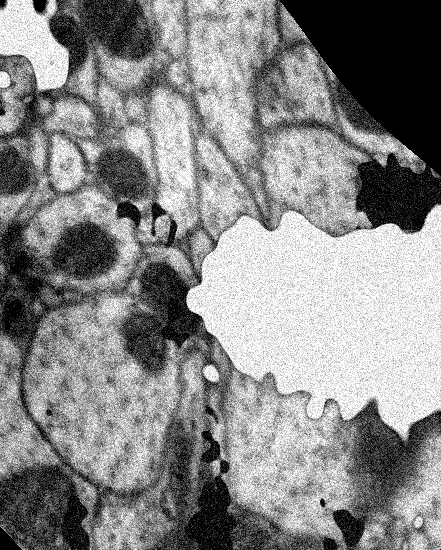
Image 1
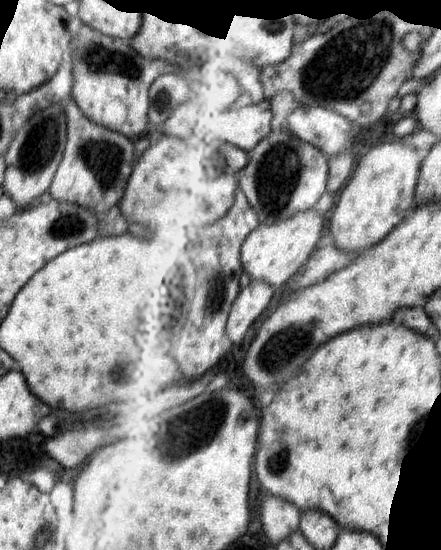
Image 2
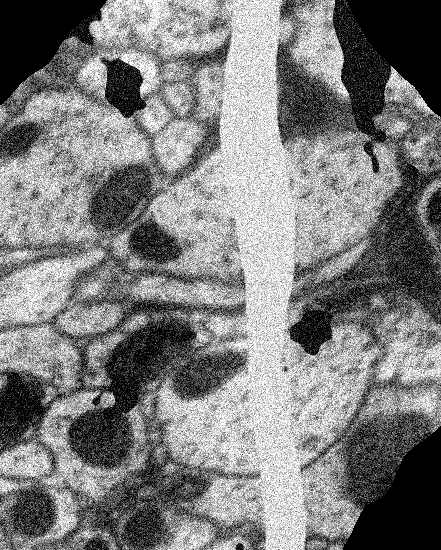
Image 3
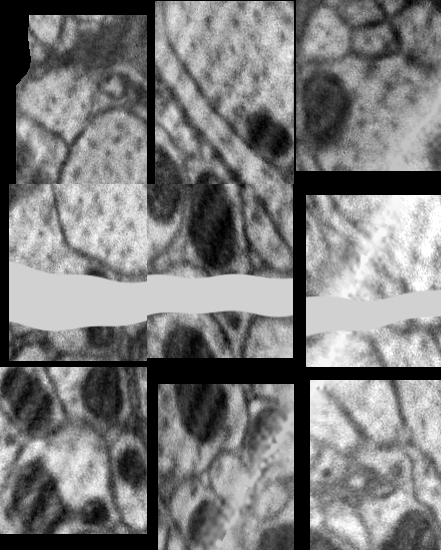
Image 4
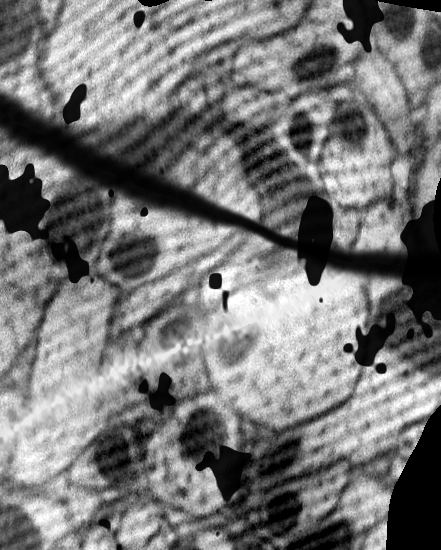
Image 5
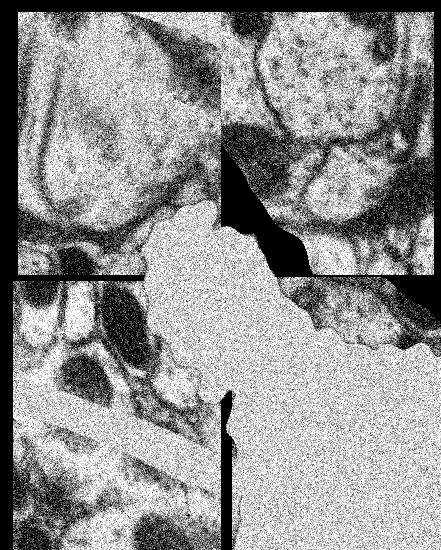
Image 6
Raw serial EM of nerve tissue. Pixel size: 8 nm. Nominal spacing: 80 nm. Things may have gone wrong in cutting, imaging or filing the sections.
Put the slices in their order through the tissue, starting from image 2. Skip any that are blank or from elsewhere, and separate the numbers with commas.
2, 6, 4, 3, 1, 5

